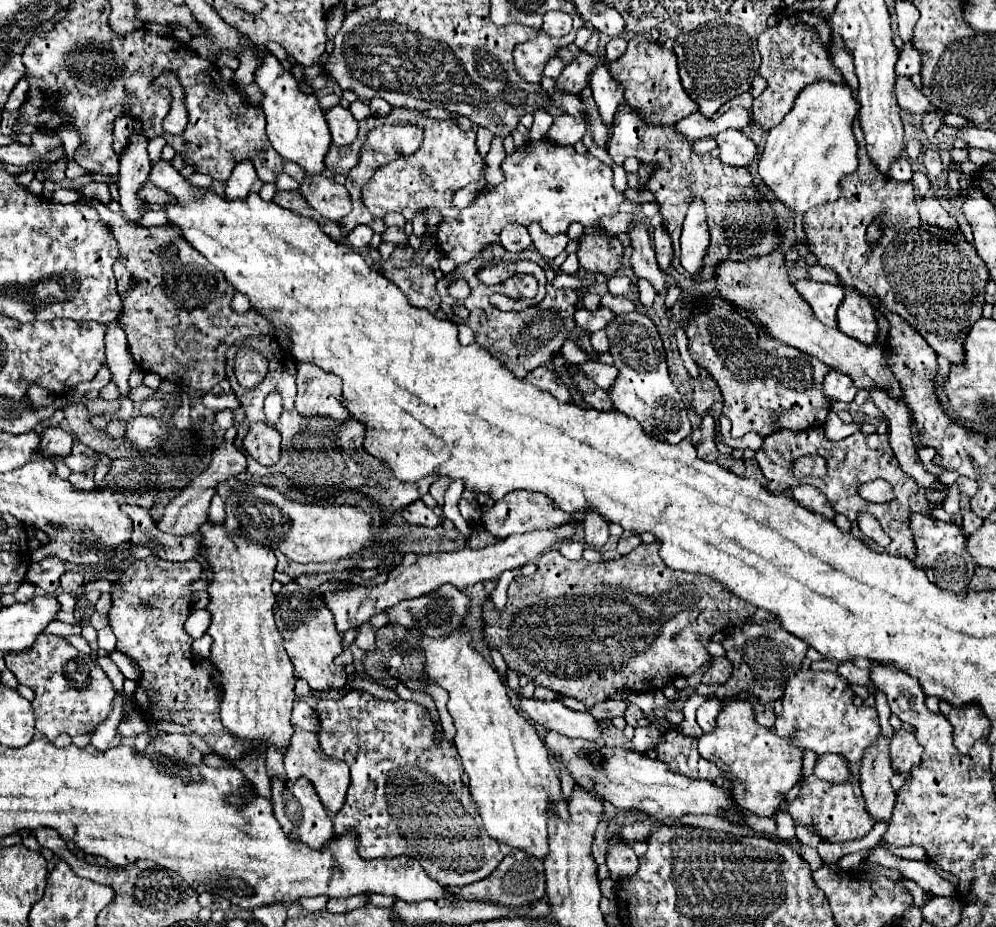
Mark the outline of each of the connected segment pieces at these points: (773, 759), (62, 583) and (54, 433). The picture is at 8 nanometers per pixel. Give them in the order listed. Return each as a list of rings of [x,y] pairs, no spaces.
[[[729,701],[723,705],[717,717],[717,729],[711,735],[699,737],[699,755],[713,761],[725,773],[735,805],[761,817],[773,817],[777,813],[789,789],[797,785],[803,761],[801,749],[755,723],[753,705],[749,701]]]
[[[67,571],[63,573],[63,579],[59,579],[59,587],[67,593],[75,593],[81,589],[81,585],[85,583],[83,575],[81,573],[73,573],[73,571]]]
[[[59,427],[45,429],[45,435],[39,441],[39,453],[45,457],[67,457],[71,455],[71,447],[73,437]]]

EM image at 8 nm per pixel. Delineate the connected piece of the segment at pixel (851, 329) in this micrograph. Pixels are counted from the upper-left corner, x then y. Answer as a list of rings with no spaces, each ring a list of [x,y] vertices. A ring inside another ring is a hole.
[[[843,285],[843,289],[845,289],[845,299],[837,311],[839,331],[857,339],[859,343],[873,345],[877,341],[879,325],[871,303],[857,291],[851,291],[851,287]]]

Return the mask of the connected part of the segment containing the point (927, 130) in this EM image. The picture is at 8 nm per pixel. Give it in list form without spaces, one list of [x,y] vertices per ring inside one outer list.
[[[925,113],[925,115],[921,117],[921,129],[923,129],[923,133],[925,133],[931,141],[935,141],[935,135],[937,135],[937,131],[939,131],[941,125],[943,125],[943,119],[941,119],[941,115],[937,115],[937,113]]]

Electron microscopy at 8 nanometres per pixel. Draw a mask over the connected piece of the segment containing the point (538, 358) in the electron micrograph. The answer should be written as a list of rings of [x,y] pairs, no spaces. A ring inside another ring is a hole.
[[[547,267],[547,277],[549,277],[549,289],[547,289],[547,297],[543,299],[543,303],[529,307],[521,313],[517,311],[499,311],[493,305],[485,303],[485,297],[473,297],[465,299],[463,305],[469,309],[469,317],[465,319],[465,325],[469,325],[475,333],[475,341],[485,347],[491,357],[499,359],[503,365],[507,365],[507,369],[517,377],[523,379],[527,375],[527,371],[533,371],[539,365],[549,365],[553,355],[557,351],[561,351],[561,345],[565,343],[565,339],[569,339],[571,331],[575,329],[575,321],[573,321],[573,313],[575,313],[575,305],[577,305],[577,293],[573,289],[561,289],[555,291],[551,289],[551,279],[553,279],[553,271],[551,267]]]

